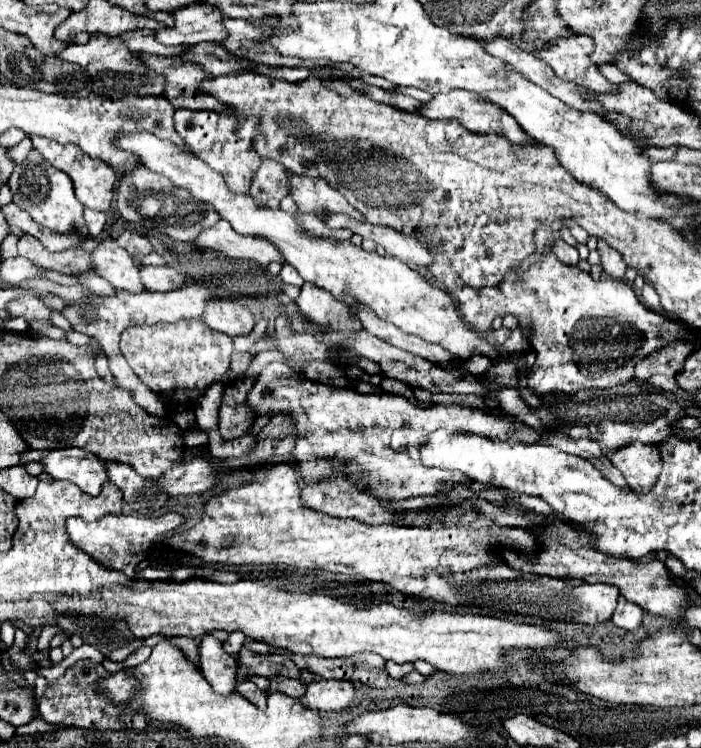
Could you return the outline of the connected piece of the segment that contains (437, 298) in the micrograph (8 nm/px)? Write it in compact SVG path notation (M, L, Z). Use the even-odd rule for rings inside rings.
M139 132L133 136L117 138L117 146L121 150L139 154L149 170L169 178L179 188L187 188L197 200L215 206L221 218L225 218L235 232L263 236L271 240L281 250L285 260L301 274L303 280L325 288L339 300L347 304L351 304L353 300L363 302L381 320L395 324L405 334L415 334L427 342L439 344L457 360L467 360L471 354L483 354L489 358L499 356L497 346L481 338L471 326L463 322L455 308L455 300L445 288L435 282L429 282L421 272L409 268L401 260L391 256L379 256L377 252L365 252L363 248L353 246L351 240L317 238L305 232L301 224L295 222L295 216L291 212L259 208L257 200L253 200L251 196L237 196L229 192L219 172L209 168L209 164L205 164L191 152L177 152L177 148L173 148L169 140L159 140L149 132Z

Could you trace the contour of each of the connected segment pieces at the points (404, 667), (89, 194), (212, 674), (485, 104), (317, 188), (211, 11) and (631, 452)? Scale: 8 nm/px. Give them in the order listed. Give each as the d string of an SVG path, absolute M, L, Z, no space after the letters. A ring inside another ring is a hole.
M387 662L387 672L389 672L391 678L403 678L411 670L413 670L411 664L393 664L393 662Z
M33 136L31 140L33 140L33 148L39 150L45 160L49 160L57 170L63 170L73 180L77 200L83 206L99 210L99 212L107 212L111 208L115 180L117 180L117 172L113 172L113 168L109 168L103 160L93 160L93 158L85 156L85 152L81 152L81 148L77 148L73 144L57 144L53 140L39 138L39 136Z
M205 634L199 646L199 668L205 680L219 694L233 694L237 690L237 660L227 654L219 640Z
M457 90L457 92L449 92L449 94L435 94L435 98L431 102L423 104L421 112L423 112L423 116L433 118L433 120L457 120L467 130L477 132L477 134L485 134L485 132L493 130L493 132L505 136L513 144L531 144L531 142L535 142L533 138L529 138L525 134L525 130L517 124L517 120L513 120L513 116L509 116L503 108L495 106L487 98L483 98L479 94L473 94L473 92Z
M290 173L289 183L291 184L291 198L295 200L301 213L333 212L347 214L359 222L365 222L365 218L345 200L345 196L341 196L341 192L329 188L329 184L325 184L325 180L313 180L313 178Z
M199 2L173 12L173 16L175 16L173 28L163 28L155 32L155 38L167 46L223 42L227 38L227 30L223 26L225 16L217 6Z
M633 444L623 452L617 452L609 458L617 466L627 484L637 490L649 490L655 486L655 480L661 474L661 454L657 448L647 448L643 444Z

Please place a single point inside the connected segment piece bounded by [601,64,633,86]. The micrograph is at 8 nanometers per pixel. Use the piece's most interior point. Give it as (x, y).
(612, 73)

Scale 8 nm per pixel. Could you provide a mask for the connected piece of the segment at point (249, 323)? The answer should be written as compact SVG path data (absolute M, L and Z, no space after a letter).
M217 300L209 302L201 318L209 328L225 332L229 336L245 336L255 328L255 316L239 300Z

